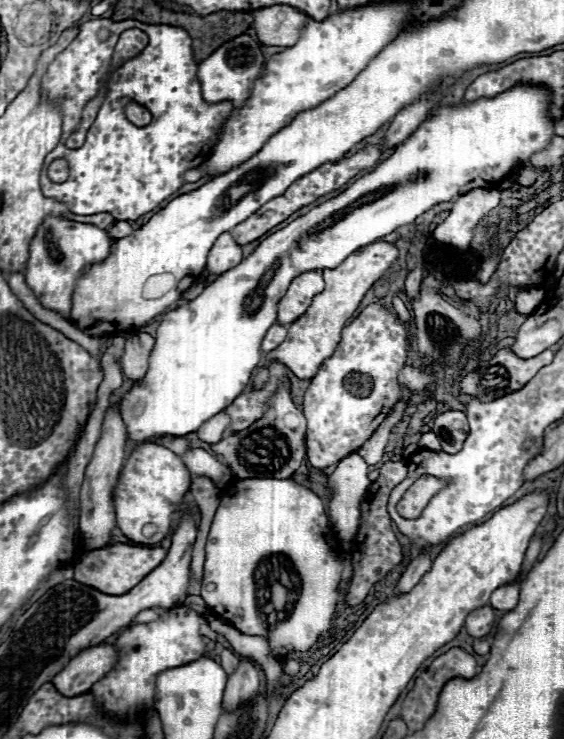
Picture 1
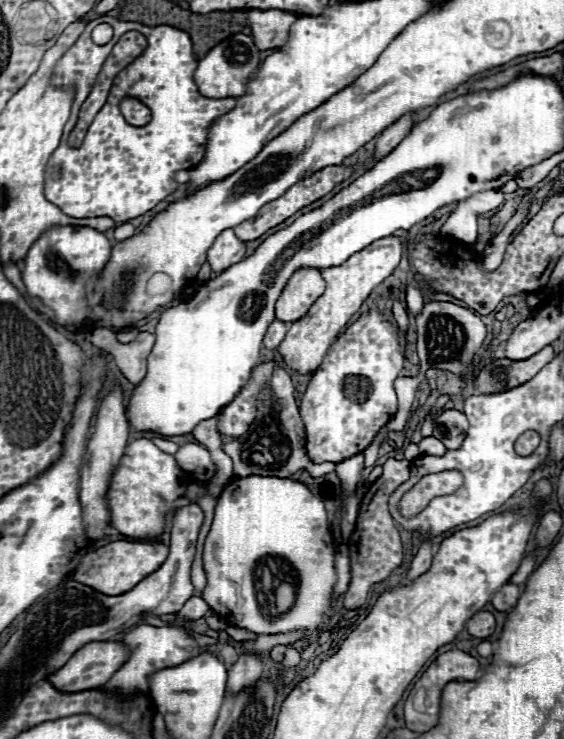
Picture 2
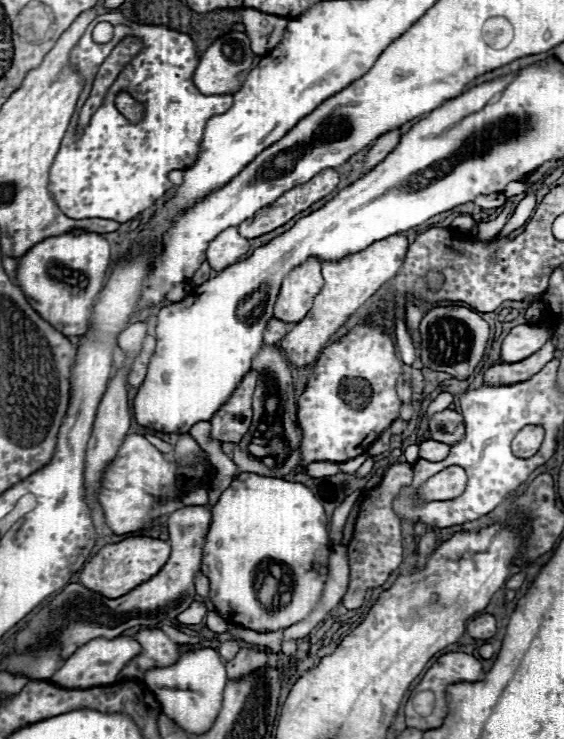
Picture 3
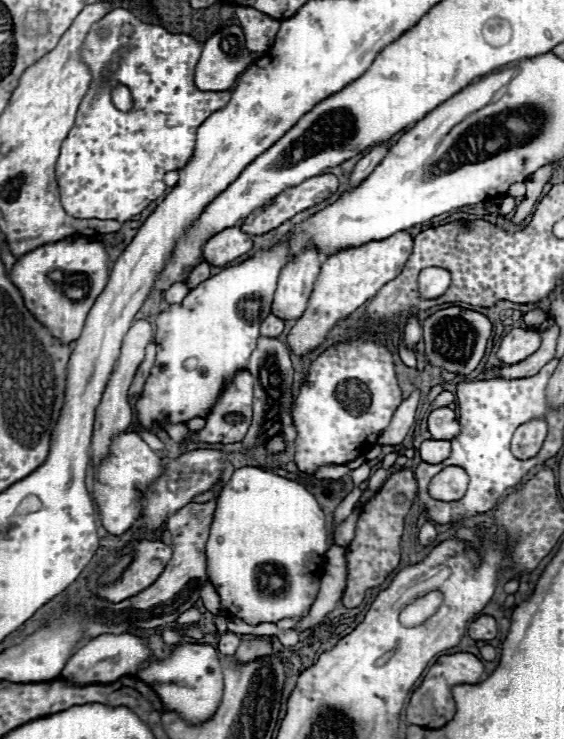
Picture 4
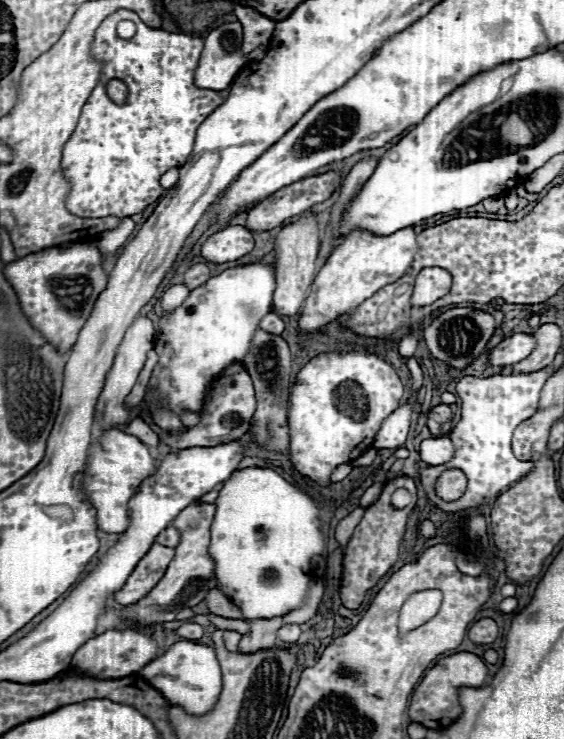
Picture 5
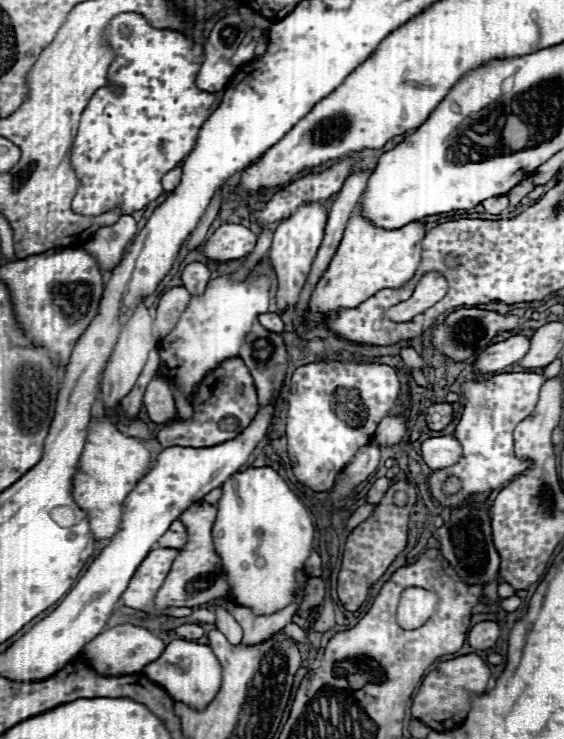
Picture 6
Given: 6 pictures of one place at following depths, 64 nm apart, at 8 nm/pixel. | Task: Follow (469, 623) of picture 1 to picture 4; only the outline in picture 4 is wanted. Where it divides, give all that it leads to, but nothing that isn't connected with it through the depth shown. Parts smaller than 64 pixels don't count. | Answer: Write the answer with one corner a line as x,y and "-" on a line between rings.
480,616
468,628
468,636
474,640
492,640
496,636
496,622
492,616

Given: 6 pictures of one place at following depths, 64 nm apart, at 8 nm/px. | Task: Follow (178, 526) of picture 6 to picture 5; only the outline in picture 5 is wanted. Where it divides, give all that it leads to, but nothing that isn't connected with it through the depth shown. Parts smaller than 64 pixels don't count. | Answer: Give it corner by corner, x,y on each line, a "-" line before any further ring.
168,526
158,538
156,538
158,544
162,546
168,546
168,548
176,548
178,542
180,542
180,530
174,528
174,526

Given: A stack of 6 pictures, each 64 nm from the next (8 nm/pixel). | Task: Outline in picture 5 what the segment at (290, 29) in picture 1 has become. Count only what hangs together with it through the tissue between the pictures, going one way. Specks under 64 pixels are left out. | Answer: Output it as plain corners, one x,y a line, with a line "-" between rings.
236,6
234,14
238,16
238,20
244,26
244,42
242,42
242,56
248,56
254,48
258,46
268,46
272,32
274,32
274,20
262,16
260,12
256,12
254,8
248,6

